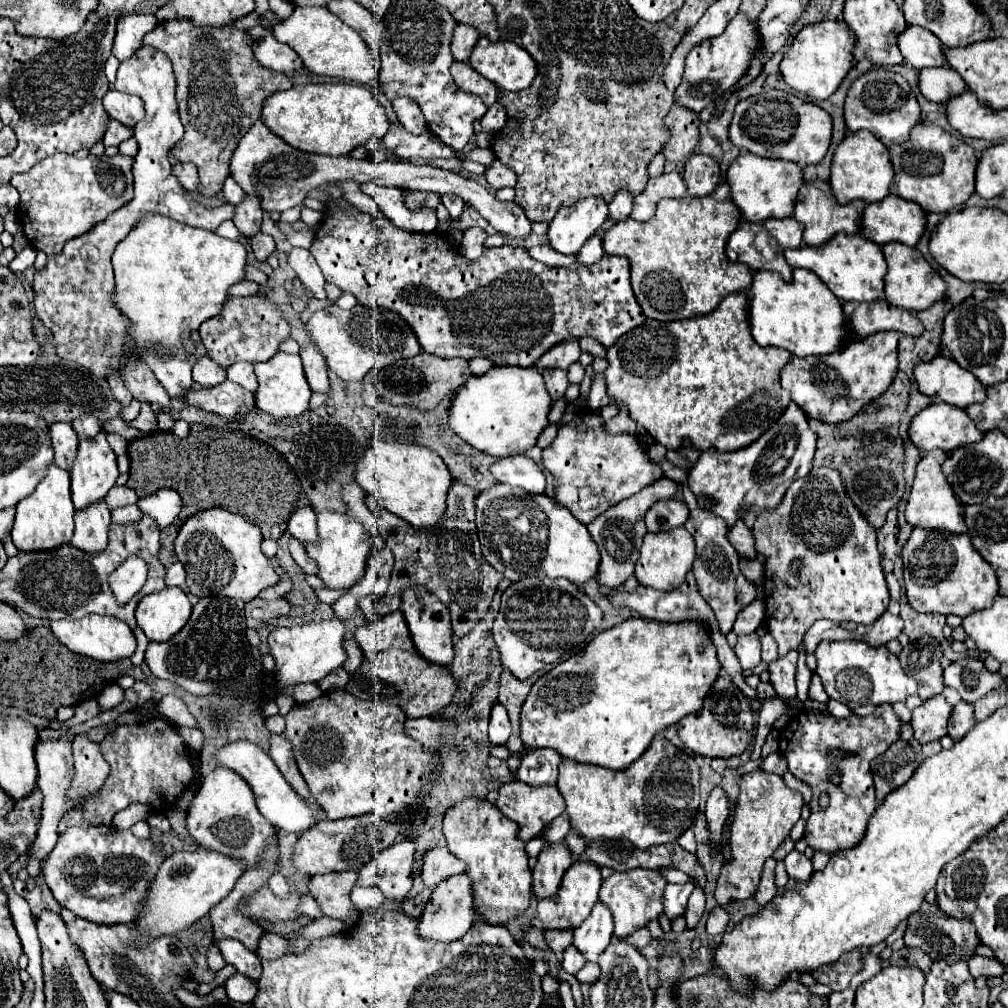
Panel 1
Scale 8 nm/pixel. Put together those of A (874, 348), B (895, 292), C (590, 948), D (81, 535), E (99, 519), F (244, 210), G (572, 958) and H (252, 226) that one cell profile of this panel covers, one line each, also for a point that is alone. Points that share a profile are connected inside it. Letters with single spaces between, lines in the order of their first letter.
A
B
C
D E
F H
G

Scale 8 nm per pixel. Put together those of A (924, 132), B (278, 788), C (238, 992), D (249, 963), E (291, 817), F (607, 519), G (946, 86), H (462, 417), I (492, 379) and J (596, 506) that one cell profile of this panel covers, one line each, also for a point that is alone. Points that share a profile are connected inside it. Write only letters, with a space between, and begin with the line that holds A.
A
B E
C
D
F
G
H I
J

